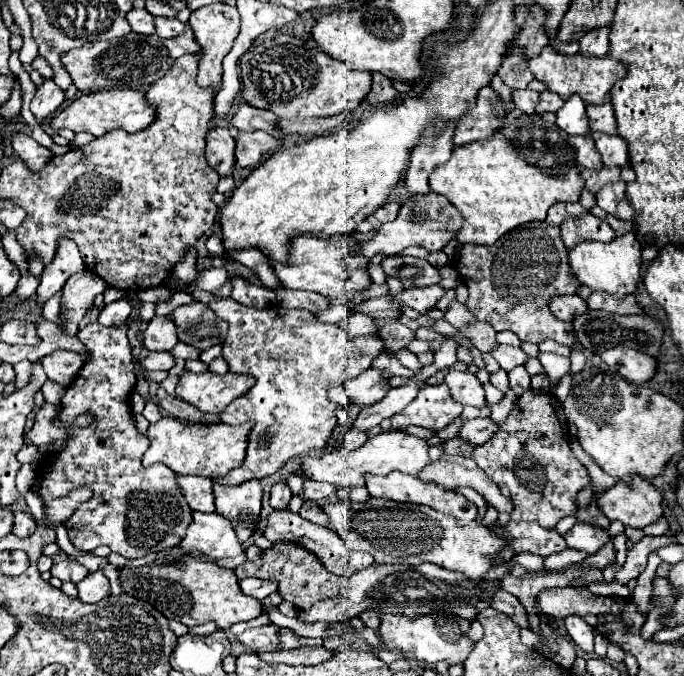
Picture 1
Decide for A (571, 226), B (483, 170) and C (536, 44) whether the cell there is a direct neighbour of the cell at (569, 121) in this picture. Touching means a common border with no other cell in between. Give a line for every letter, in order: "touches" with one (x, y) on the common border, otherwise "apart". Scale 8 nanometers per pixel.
A: apart
B: touches (570, 133)
C: apart

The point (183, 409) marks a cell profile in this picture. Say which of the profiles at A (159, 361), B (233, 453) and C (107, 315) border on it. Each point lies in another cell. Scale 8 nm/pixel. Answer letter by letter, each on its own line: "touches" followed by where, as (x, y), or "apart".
A: apart
B: touches (193, 422)
C: apart

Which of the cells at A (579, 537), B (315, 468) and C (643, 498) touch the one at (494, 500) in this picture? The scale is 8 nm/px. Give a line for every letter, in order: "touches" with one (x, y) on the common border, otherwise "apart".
A: apart
B: touches (423, 468)
C: apart

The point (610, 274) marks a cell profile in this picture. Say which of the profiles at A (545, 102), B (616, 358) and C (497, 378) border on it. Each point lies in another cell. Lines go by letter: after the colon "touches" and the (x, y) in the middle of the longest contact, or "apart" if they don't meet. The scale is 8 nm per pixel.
A: apart
B: apart
C: apart

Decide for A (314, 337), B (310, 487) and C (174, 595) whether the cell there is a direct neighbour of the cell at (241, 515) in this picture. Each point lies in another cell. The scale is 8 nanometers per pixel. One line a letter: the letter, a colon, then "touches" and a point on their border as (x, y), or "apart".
A: touches (235, 484)
B: apart
C: apart

